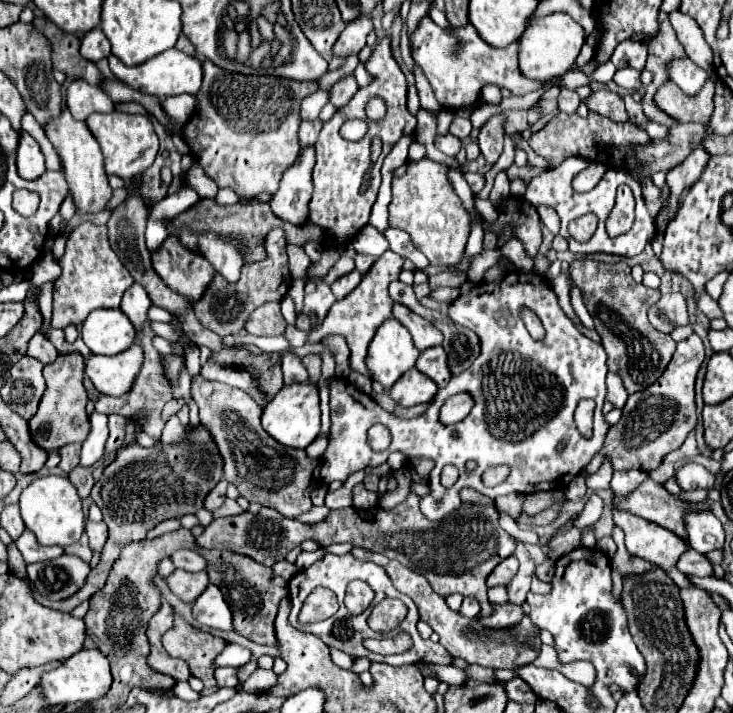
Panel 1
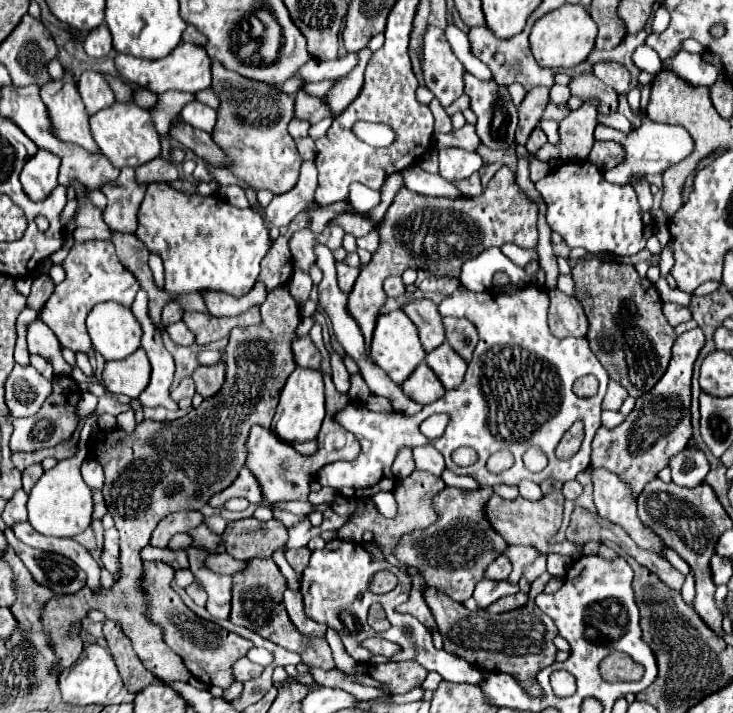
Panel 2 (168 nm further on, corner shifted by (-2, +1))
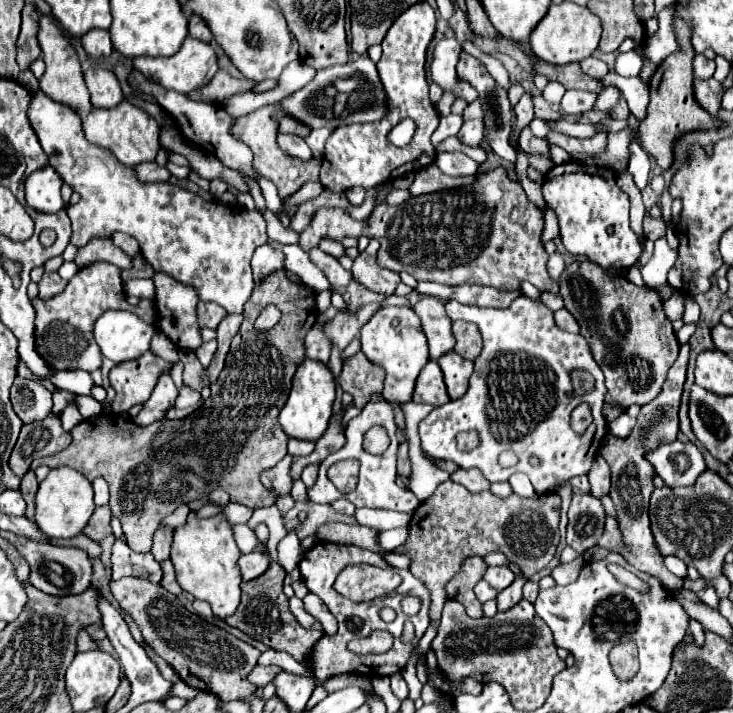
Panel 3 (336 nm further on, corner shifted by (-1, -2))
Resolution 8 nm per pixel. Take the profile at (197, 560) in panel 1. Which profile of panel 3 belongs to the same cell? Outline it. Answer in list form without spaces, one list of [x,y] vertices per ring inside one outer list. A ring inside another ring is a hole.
[[[255,550],[239,558],[239,568],[245,582],[261,576],[269,568],[269,564],[271,564],[271,556],[265,550]]]

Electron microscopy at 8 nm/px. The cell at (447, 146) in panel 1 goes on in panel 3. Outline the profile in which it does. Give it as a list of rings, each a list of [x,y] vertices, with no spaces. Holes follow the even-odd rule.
[[[469,120],[459,130],[459,140],[469,146],[479,146],[483,140],[483,128],[485,128],[483,120]]]

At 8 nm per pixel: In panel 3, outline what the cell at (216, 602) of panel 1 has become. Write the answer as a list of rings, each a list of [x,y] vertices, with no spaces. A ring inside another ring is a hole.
[[[193,510],[187,516],[187,524],[175,528],[173,544],[171,544],[171,562],[175,566],[179,586],[193,594],[199,600],[211,604],[215,616],[227,618],[231,616],[241,600],[241,572],[239,560],[241,552],[235,544],[231,524],[225,514],[217,514],[211,518],[199,518]]]

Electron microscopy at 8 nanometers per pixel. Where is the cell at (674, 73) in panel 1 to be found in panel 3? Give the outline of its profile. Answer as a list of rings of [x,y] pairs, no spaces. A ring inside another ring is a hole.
[[[697,54],[695,56],[695,62],[693,62],[693,68],[695,68],[695,76],[701,78],[701,80],[707,80],[713,76],[715,72],[715,62],[713,60],[707,60],[703,54]]]

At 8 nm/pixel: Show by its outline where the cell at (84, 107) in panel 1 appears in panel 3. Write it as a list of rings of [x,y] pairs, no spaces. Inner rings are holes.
[[[89,68],[85,72],[85,82],[91,92],[91,104],[95,108],[113,108],[123,100],[123,92],[113,70]]]

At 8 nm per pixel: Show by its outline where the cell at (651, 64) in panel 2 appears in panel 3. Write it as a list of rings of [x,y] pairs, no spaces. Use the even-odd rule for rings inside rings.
[[[633,50],[619,54],[615,60],[615,72],[621,76],[637,76],[641,66],[643,66],[643,58],[639,54],[635,54]]]

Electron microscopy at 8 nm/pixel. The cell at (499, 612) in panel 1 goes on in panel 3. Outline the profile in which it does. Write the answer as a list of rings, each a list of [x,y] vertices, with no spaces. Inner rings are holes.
[[[445,480],[439,484],[431,500],[423,502],[411,519],[411,536],[399,546],[395,552],[403,552],[411,556],[411,574],[419,578],[431,592],[431,624],[439,624],[443,604],[447,602],[445,586],[451,576],[455,576],[467,556],[485,556],[493,550],[505,552],[505,556],[521,570],[521,576],[507,588],[497,594],[499,610],[513,608],[523,596],[523,584],[545,568],[555,556],[559,544],[559,508],[561,498],[555,492],[541,494],[535,498],[521,498],[511,494],[507,498],[499,498],[495,494],[479,492],[471,494],[461,484],[453,480]]]

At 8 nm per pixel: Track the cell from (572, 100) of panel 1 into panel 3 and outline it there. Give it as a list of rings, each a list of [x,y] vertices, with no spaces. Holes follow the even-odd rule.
[[[549,82],[549,84],[545,86],[545,90],[543,90],[543,98],[545,98],[549,104],[559,104],[561,98],[563,98],[563,94],[565,94],[565,88],[563,88],[561,84],[557,84],[557,82]]]

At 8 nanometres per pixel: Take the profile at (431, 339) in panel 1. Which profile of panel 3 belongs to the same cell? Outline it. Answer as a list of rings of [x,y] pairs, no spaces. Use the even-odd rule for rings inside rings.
[[[425,296],[413,306],[413,310],[421,318],[425,336],[429,340],[431,360],[439,360],[443,354],[453,350],[455,338],[451,332],[451,318],[447,316],[443,302],[439,298]]]

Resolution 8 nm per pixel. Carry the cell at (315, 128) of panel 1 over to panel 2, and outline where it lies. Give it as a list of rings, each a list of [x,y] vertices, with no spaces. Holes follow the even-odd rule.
[[[310,135],[300,137],[300,139],[296,141],[296,145],[298,145],[298,153],[300,153],[300,157],[302,157],[302,159],[314,159],[314,157],[316,157],[314,139],[312,139]]]

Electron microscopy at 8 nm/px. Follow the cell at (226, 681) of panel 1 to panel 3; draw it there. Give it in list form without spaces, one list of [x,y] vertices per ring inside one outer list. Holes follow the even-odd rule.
[[[255,666],[253,672],[249,674],[249,680],[251,680],[255,686],[265,686],[265,684],[269,684],[279,672],[281,672],[281,668],[275,668],[275,666]]]

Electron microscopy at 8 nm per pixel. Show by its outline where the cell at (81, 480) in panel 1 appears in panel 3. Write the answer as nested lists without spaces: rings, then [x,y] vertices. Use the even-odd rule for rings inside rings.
[[[99,506],[99,508],[95,508],[95,512],[93,512],[93,516],[91,516],[91,520],[89,520],[89,524],[85,526],[85,530],[83,530],[89,538],[93,538],[93,540],[103,540],[103,538],[107,538],[107,536],[111,536],[113,532],[111,532],[111,510],[107,508],[107,506]]]

